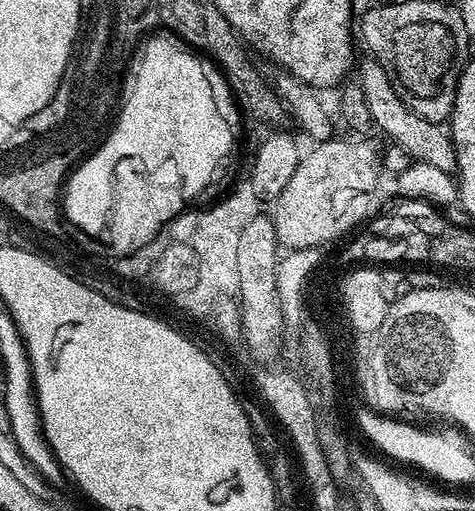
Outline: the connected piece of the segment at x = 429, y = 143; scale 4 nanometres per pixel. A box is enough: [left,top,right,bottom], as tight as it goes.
[357,57,458,174]

